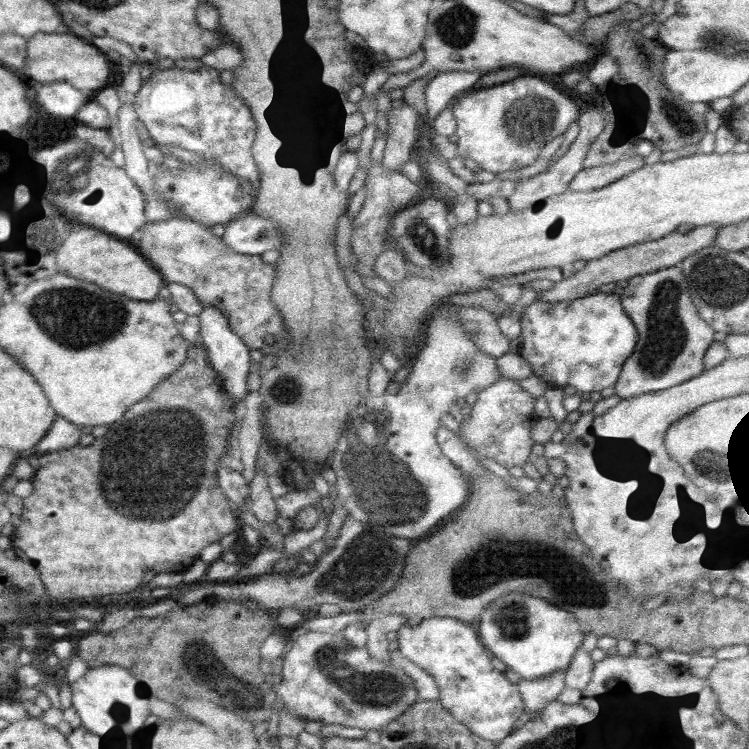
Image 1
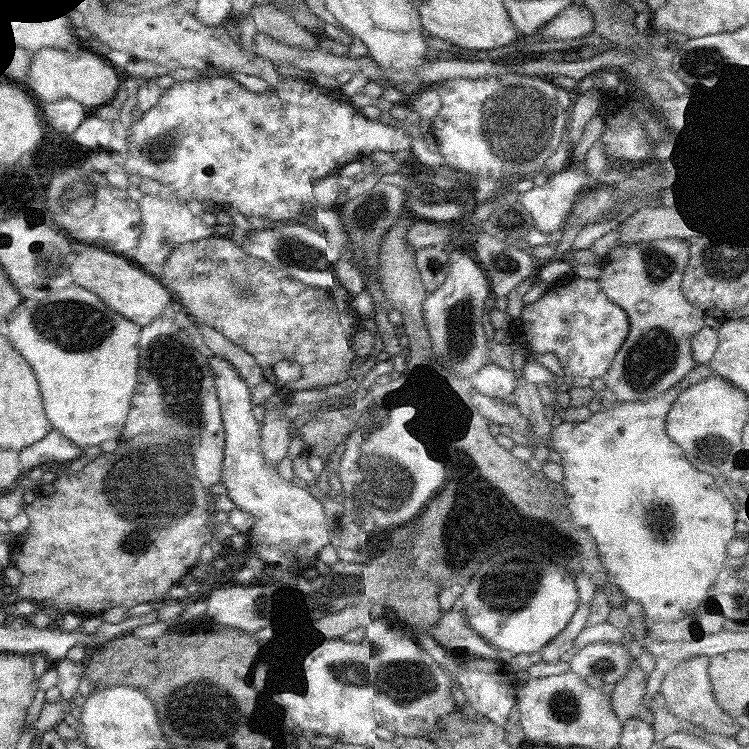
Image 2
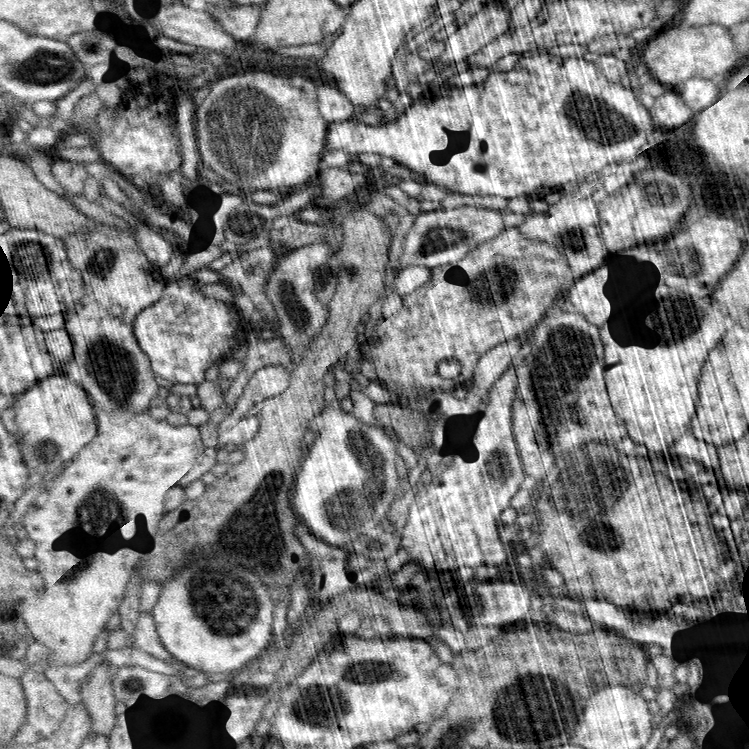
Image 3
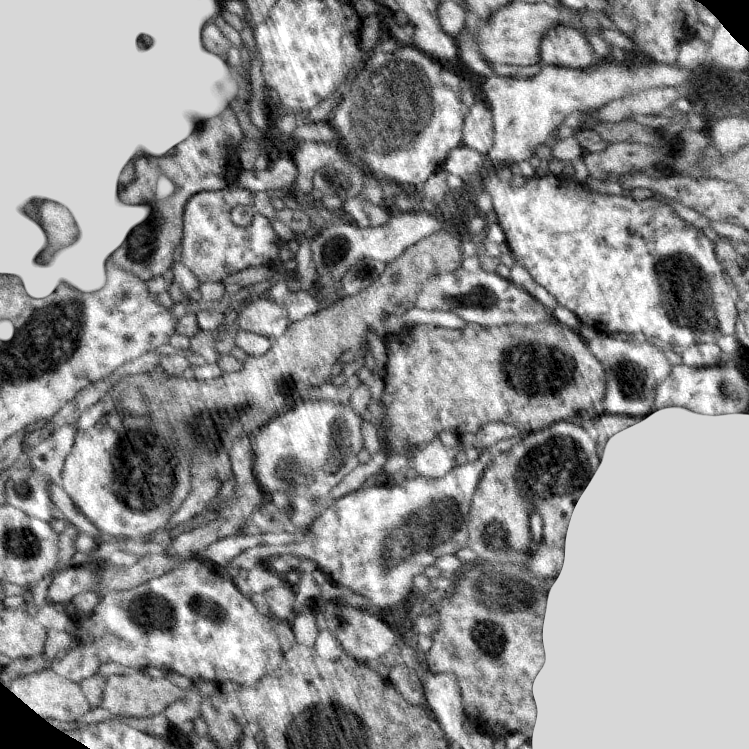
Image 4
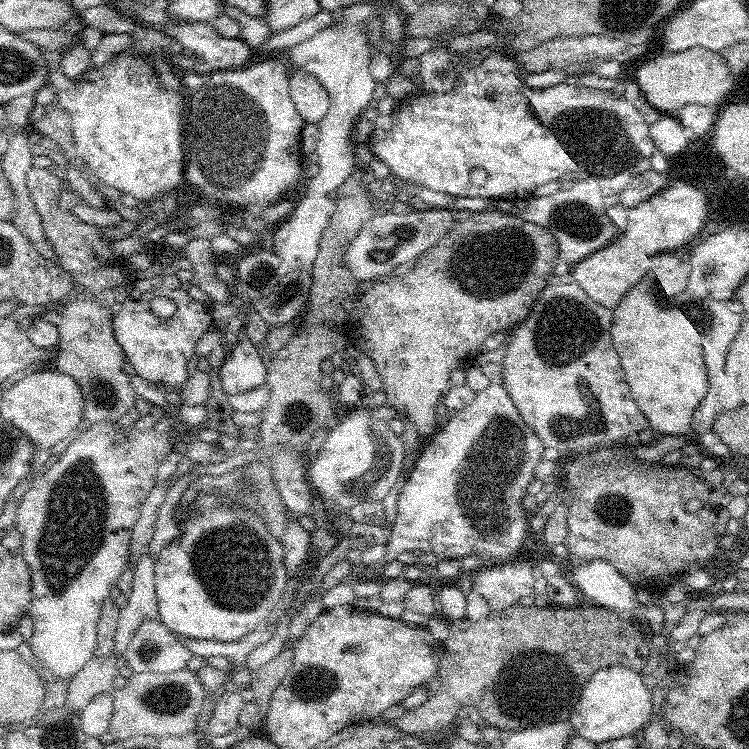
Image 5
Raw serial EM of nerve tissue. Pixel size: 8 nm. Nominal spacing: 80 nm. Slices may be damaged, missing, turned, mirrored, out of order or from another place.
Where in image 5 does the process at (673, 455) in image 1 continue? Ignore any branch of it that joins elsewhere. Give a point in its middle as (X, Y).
(48, 406)

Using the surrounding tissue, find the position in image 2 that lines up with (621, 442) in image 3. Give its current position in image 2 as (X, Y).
(116, 445)

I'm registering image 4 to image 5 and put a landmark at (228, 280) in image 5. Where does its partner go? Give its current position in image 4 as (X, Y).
(308, 231)

